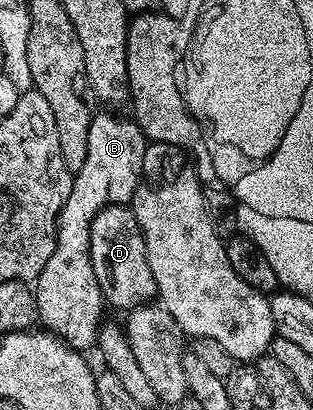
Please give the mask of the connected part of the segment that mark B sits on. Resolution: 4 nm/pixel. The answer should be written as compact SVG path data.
M98 111L94 114L88 135L88 159L84 161L84 167L73 174L72 191L58 217L58 246L36 282L41 324L46 324L43 326L71 349L79 351L93 350L97 346L98 331L104 324L104 298L90 254L90 228L94 216L108 205L133 202L134 192L144 180L142 168L148 138L137 121L129 116L117 117L114 113L117 112Z

